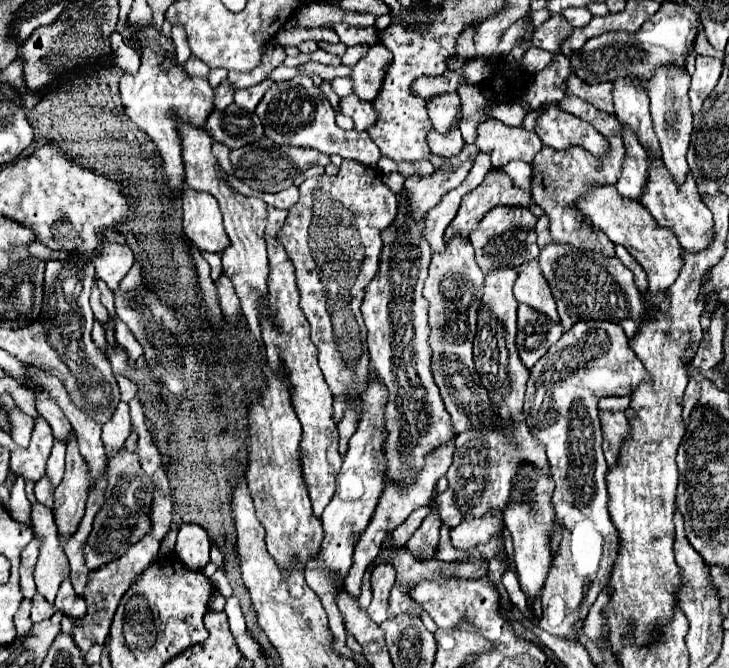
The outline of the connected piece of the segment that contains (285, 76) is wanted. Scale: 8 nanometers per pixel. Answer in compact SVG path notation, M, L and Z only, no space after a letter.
M281 64L281 66L277 66L277 68L271 70L269 78L271 78L273 82L279 82L279 80L289 80L289 78L293 78L293 76L297 76L297 74L299 74L299 68L289 68L289 66Z

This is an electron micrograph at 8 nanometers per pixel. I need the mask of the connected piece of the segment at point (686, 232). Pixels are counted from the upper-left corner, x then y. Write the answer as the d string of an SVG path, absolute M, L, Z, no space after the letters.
M647 152L647 158L651 162L651 170L647 172L649 174L647 184L645 184L645 190L643 190L641 198L639 198L639 202L651 212L651 216L659 222L659 226L667 226L667 228L671 228L675 232L679 244L685 250L689 250L689 252L705 250L709 246L711 238L713 238L713 216L711 216L711 210L699 198L693 174L689 172L685 184L677 186L661 158L653 156L651 152Z

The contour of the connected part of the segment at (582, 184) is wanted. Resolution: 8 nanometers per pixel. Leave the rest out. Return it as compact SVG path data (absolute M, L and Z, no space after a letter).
M565 96L561 102L557 102L557 106L561 110L593 124L597 128L597 132L601 132L607 138L609 150L601 158L597 158L579 146L567 148L563 152L543 146L543 150L533 158L533 164L531 164L533 166L533 182L531 182L533 200L549 216L551 236L555 242L571 244L575 248L591 248L603 256L615 256L613 242L607 238L607 234L603 230L595 228L591 224L591 220L587 220L579 210L575 210L575 198L597 184L615 184L619 180L619 172L621 172L621 164L623 164L623 156L625 156L625 148L623 148L623 140L621 140L621 132L619 132L621 124L613 114L599 112L593 104L587 104L585 100L575 100L575 96Z

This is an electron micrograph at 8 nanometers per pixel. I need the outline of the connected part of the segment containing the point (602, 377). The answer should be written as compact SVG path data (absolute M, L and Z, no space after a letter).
M581 320L573 324L553 346L551 350L531 368L531 376L525 392L525 422L531 428L533 436L545 446L551 478L555 482L553 494L553 510L555 522L561 528L561 542L555 552L555 558L549 566L547 580L543 584L541 602L543 602L543 618L537 624L541 630L549 634L563 636L575 640L573 624L575 620L585 620L591 604L597 594L603 590L611 576L611 562L615 562L615 548L619 548L619 538L615 536L615 526L611 524L607 512L607 462L601 450L601 432L599 432L599 416L597 402L603 396L629 396L639 382L647 380L647 370L639 364L639 358L629 348L629 340L615 322L605 320Z

